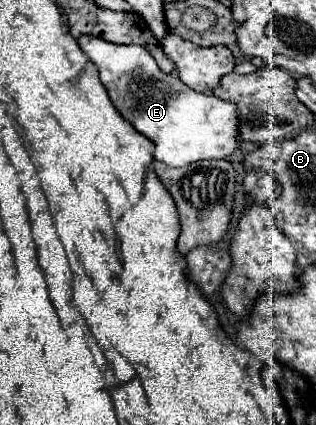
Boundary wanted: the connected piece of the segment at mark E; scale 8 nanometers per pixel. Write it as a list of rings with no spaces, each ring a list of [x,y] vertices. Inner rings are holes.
[[[83,35],[77,41],[99,67],[101,83],[123,119],[155,143],[157,161],[169,167],[185,167],[201,159],[225,159],[239,149],[239,117],[233,103],[197,93],[175,73],[163,73],[141,45],[111,45],[93,35]],[[145,77],[149,83],[145,83]]]

